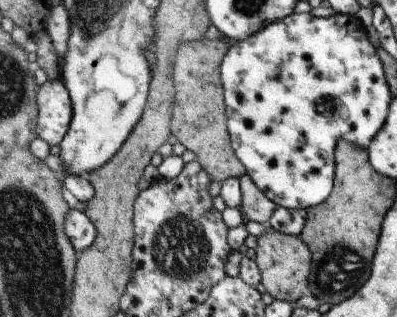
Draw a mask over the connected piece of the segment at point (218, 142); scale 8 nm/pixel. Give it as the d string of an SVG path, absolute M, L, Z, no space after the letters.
M205 37L180 43L172 65L172 84L174 85L174 105L170 119L170 133L185 149L196 155L199 163L223 163L219 171L225 177L240 178L245 169L231 149L219 77L220 61L228 50L220 40Z

